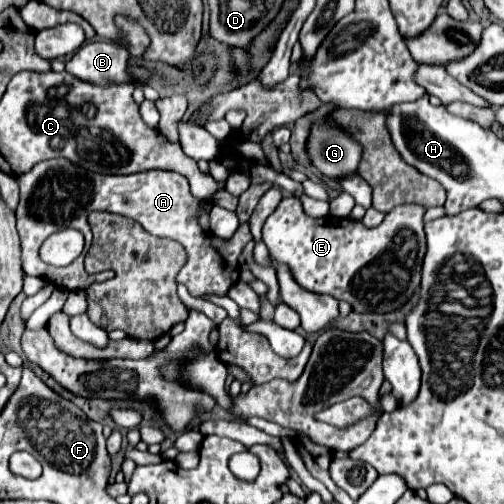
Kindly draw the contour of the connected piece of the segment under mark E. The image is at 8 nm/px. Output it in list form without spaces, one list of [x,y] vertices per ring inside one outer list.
[[[287,197],[267,217],[263,225],[263,243],[279,263],[285,263],[291,269],[295,281],[307,291],[325,293],[335,299],[343,299],[357,313],[389,313],[393,309],[399,309],[403,303],[407,303],[409,297],[419,289],[421,263],[427,249],[425,233],[423,233],[423,215],[425,215],[425,207],[421,205],[413,205],[413,203],[401,205],[391,209],[381,225],[367,229],[361,221],[339,219],[331,215],[313,219],[305,215],[301,201],[297,197]]]

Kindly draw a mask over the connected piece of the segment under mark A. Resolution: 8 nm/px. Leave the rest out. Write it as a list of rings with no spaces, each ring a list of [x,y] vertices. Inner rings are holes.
[[[49,159],[49,161],[37,163],[35,167],[31,167],[31,171],[27,171],[25,175],[19,175],[15,179],[17,179],[19,189],[21,189],[21,199],[19,199],[19,205],[17,205],[19,209],[17,209],[15,217],[17,217],[17,233],[19,233],[19,239],[21,239],[21,263],[23,263],[23,271],[27,275],[43,277],[43,279],[55,283],[57,287],[69,289],[69,291],[87,289],[91,283],[111,279],[115,275],[113,271],[87,275],[87,271],[83,269],[83,257],[85,257],[87,247],[89,247],[87,215],[91,211],[109,211],[109,213],[119,213],[119,215],[125,215],[129,219],[135,219],[141,227],[145,227],[145,231],[149,231],[155,237],[167,237],[167,239],[173,239],[181,245],[187,245],[187,263],[181,267],[179,275],[177,275],[177,283],[183,283],[193,297],[225,295],[229,291],[229,287],[239,281],[239,255],[241,255],[241,249],[253,239],[251,233],[249,233],[249,225],[247,223],[241,225],[229,241],[223,241],[215,235],[205,233],[197,225],[199,199],[195,199],[191,195],[189,181],[183,175],[175,173],[175,171],[143,171],[143,173],[135,173],[135,175],[101,175],[101,173],[93,173],[93,171],[87,173],[83,167],[73,167],[73,163],[69,163],[69,159]],[[59,225],[73,227],[73,229],[81,231],[83,237],[85,237],[83,253],[67,267],[51,267],[51,265],[47,265],[39,259],[39,247],[41,247],[43,239],[47,239],[51,233],[55,233],[59,229]]]

